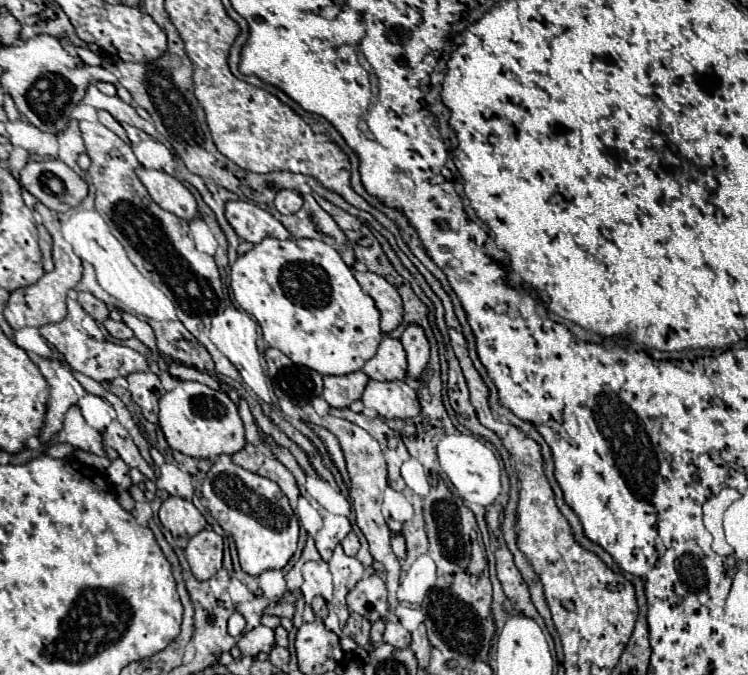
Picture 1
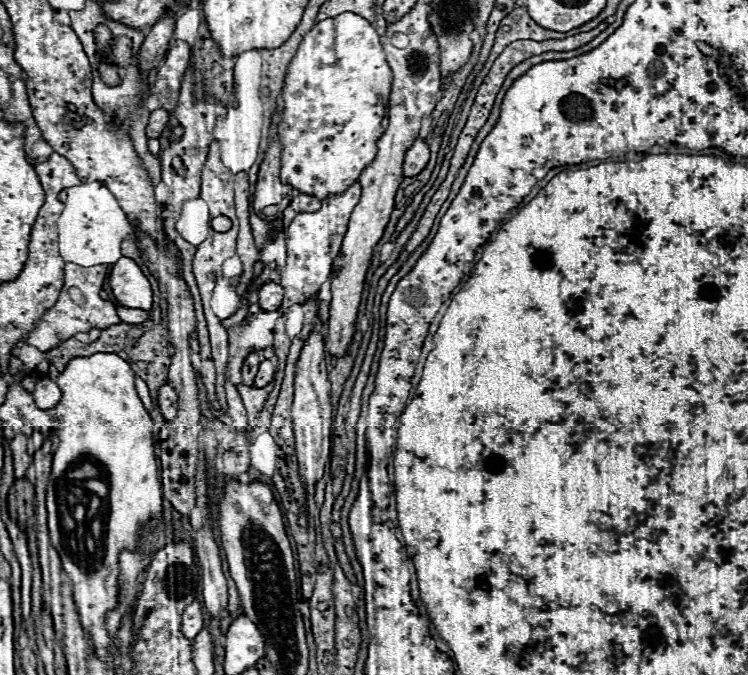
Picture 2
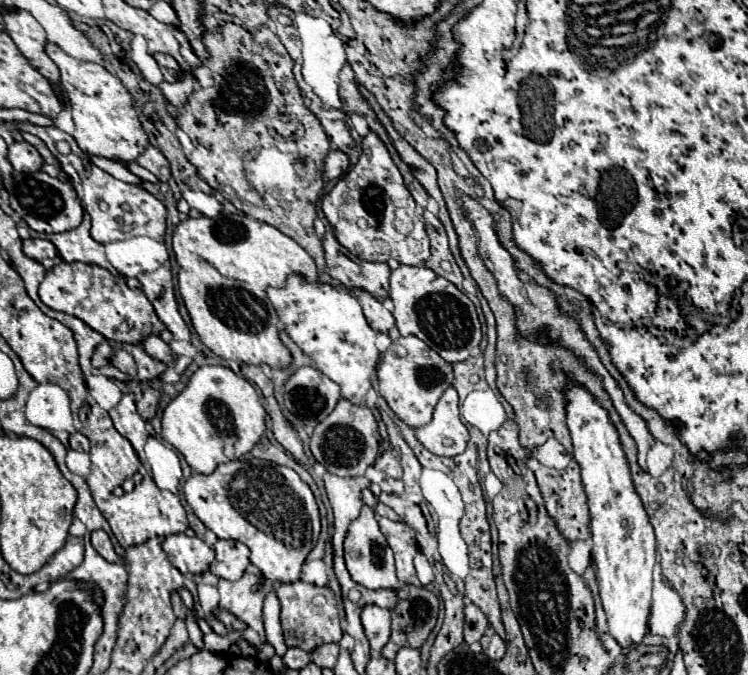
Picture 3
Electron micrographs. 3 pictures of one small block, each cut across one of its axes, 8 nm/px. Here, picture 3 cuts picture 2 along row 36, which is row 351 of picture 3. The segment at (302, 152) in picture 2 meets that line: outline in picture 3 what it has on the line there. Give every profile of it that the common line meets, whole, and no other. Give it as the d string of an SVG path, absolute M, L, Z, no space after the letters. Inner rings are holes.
M292 274L288 278L288 284L282 290L268 288L266 294L268 294L268 300L272 302L280 322L286 324L284 326L286 334L316 362L316 368L340 386L340 392L346 400L350 400L354 404L364 404L366 394L372 386L370 380L376 372L380 352L376 348L376 330L372 330L370 324L366 322L360 302L346 288L334 288L320 280L308 282L302 274Z

